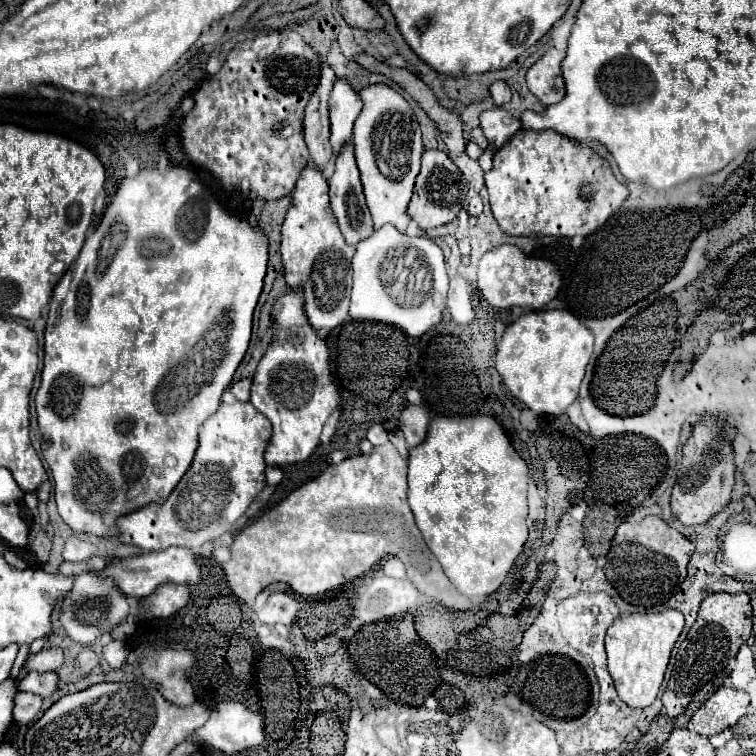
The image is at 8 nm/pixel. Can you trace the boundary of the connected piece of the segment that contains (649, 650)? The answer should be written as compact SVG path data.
M680 610L664 612L634 612L616 618L606 632L608 672L616 684L616 692L622 702L632 708L646 708L654 702L664 670L670 660L670 650L684 628L684 616Z

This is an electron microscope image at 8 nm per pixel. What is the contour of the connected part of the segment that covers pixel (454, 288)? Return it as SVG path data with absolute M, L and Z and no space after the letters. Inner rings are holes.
M452 276L448 290L448 310L456 324L468 324L474 318L470 304L470 286L464 278Z

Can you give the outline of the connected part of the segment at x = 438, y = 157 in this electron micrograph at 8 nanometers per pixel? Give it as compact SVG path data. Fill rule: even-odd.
M424 150L422 168L420 174L416 176L414 194L408 204L408 216L418 224L418 228L428 230L452 222L462 210L466 196L468 196L468 182L460 174L458 166L454 170L454 162L448 158L448 154L440 150Z

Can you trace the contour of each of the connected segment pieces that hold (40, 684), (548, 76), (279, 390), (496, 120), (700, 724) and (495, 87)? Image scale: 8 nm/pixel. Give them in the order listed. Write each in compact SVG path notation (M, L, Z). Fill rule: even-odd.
M34 672L34 674L26 674L26 678L20 680L20 690L48 698L58 690L58 682L60 678L56 672L46 672L46 674Z
M550 48L526 74L528 90L542 102L542 106L552 106L564 98L564 82L560 76L560 62L566 52Z
M298 286L296 290L284 292L274 304L272 304L272 318L274 318L274 338L258 362L258 368L252 376L252 396L250 402L256 410L260 410L270 422L272 422L272 438L266 446L264 460L266 466L282 466L282 464L294 464L304 462L314 448L320 444L320 432L324 422L330 418L330 414L342 406L342 396L336 386L336 380L330 372L330 352L326 342L318 336L318 332L308 324L308 318L304 314L304 290Z
M492 108L492 110L482 112L480 128L484 130L488 148L482 152L478 162L483 172L486 173L492 169L492 159L496 150L502 148L522 128L522 124L504 108Z
M718 688L692 716L690 730L712 736L724 728L734 726L746 712L746 696L734 688Z
M494 82L490 86L490 94L492 94L492 100L494 100L496 106L504 106L512 98L512 92L510 92L510 88L508 88L506 82Z

